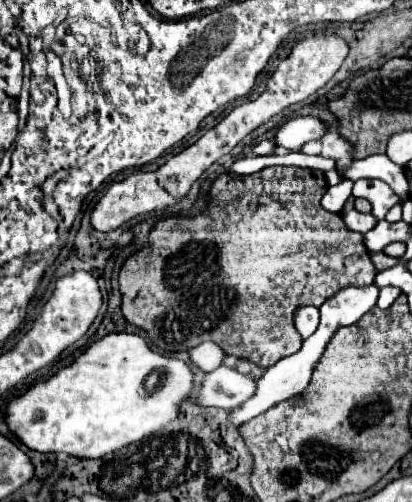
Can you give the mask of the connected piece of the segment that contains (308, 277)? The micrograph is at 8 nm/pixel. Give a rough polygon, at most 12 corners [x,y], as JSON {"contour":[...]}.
{"contour":[[220,174],[120,270],[166,352],[274,366],[378,270],[326,176]]}

